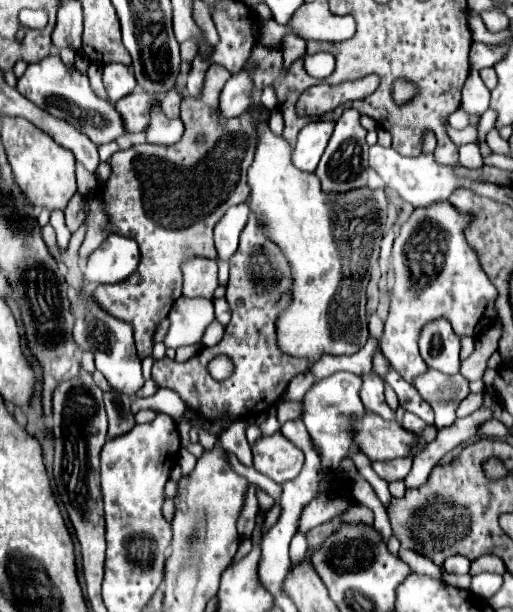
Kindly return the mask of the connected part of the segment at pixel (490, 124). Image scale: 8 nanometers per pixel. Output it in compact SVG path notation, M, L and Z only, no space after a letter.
M490 108L490 110L486 110L486 112L480 116L478 132L480 132L480 138L482 138L482 140L484 140L484 136L486 136L486 132L494 128L494 124L496 124L496 110Z

